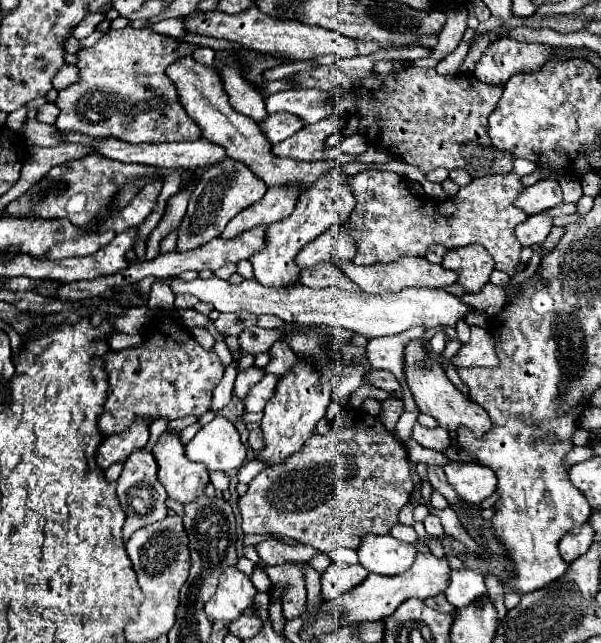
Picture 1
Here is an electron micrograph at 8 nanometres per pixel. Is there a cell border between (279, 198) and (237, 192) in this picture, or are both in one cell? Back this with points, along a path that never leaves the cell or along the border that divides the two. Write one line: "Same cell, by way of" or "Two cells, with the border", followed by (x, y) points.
Two cells, with the border (219, 238), (227, 223), (234, 219), (235, 215), (238, 215), (243, 209), (247, 209), (253, 203), (263, 199), (268, 188)

